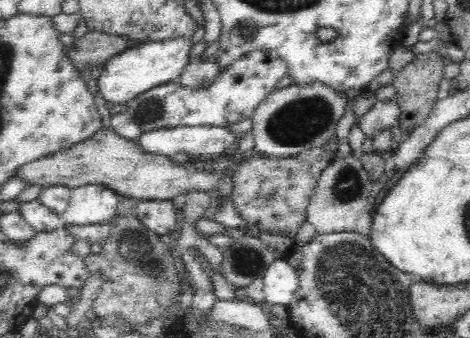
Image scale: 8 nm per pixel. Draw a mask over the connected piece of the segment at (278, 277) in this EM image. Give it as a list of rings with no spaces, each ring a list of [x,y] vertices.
[[[276,259],[263,274],[265,304],[287,306],[298,288],[294,269],[285,259]]]

